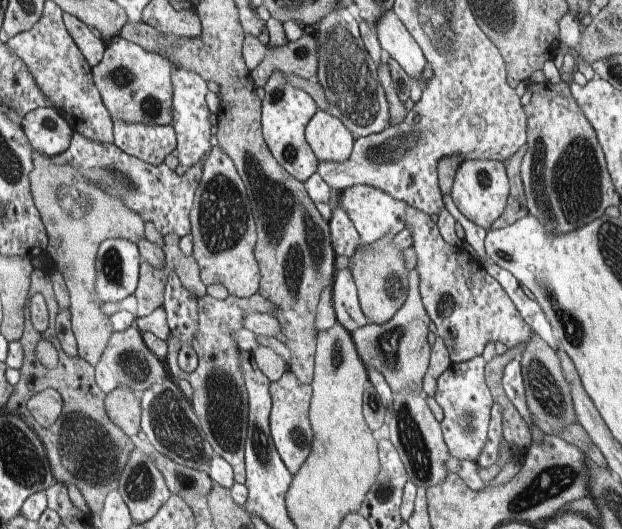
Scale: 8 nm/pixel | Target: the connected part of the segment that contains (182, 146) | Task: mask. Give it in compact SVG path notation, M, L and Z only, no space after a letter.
M170 61L173 64L173 71L171 72L171 79L174 81L174 120L171 122L175 128L176 136L178 137L178 152L179 161L184 168L190 168L197 165L199 161L203 163L210 156L210 138L212 138L212 123L210 112L208 112L208 105L206 104L205 96L207 95L207 80L205 76L188 71L182 68L174 61Z

